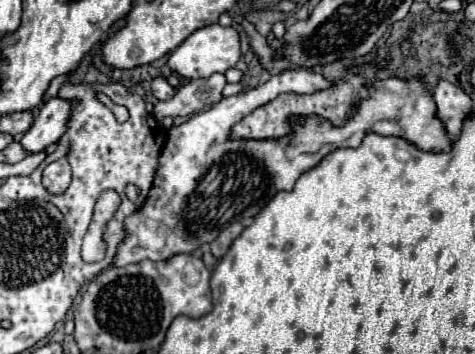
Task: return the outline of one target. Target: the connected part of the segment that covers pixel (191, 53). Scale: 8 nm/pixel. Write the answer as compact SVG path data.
M210 24L204 26L196 32L192 32L168 58L168 66L188 78L188 80L198 80L198 78L208 78L216 72L226 72L228 68L234 68L236 62L240 60L240 32L234 26L220 26L220 24Z

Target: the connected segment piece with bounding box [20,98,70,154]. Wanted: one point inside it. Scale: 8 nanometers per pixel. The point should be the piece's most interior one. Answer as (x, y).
(50, 123)

